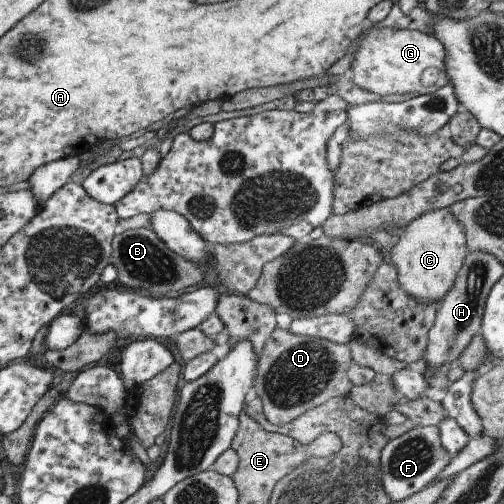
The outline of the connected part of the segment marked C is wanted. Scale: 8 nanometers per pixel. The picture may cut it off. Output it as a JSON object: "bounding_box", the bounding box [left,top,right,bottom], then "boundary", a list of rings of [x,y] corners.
{"bounding_box":[390,209,467,306],"boundary":[[[446,209],[432,210],[422,214],[398,232],[399,241],[390,252],[391,261],[397,269],[400,287],[419,306],[441,303],[451,291],[467,255],[463,227]]]}

